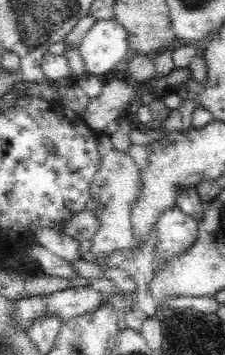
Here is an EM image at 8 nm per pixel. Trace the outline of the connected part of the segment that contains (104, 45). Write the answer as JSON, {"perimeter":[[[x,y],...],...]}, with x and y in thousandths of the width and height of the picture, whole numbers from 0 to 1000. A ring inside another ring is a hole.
{"perimeter":[[[431,56],[351,132],[387,206],[467,223],[538,200],[569,141],[564,87],[507,56]]]}

